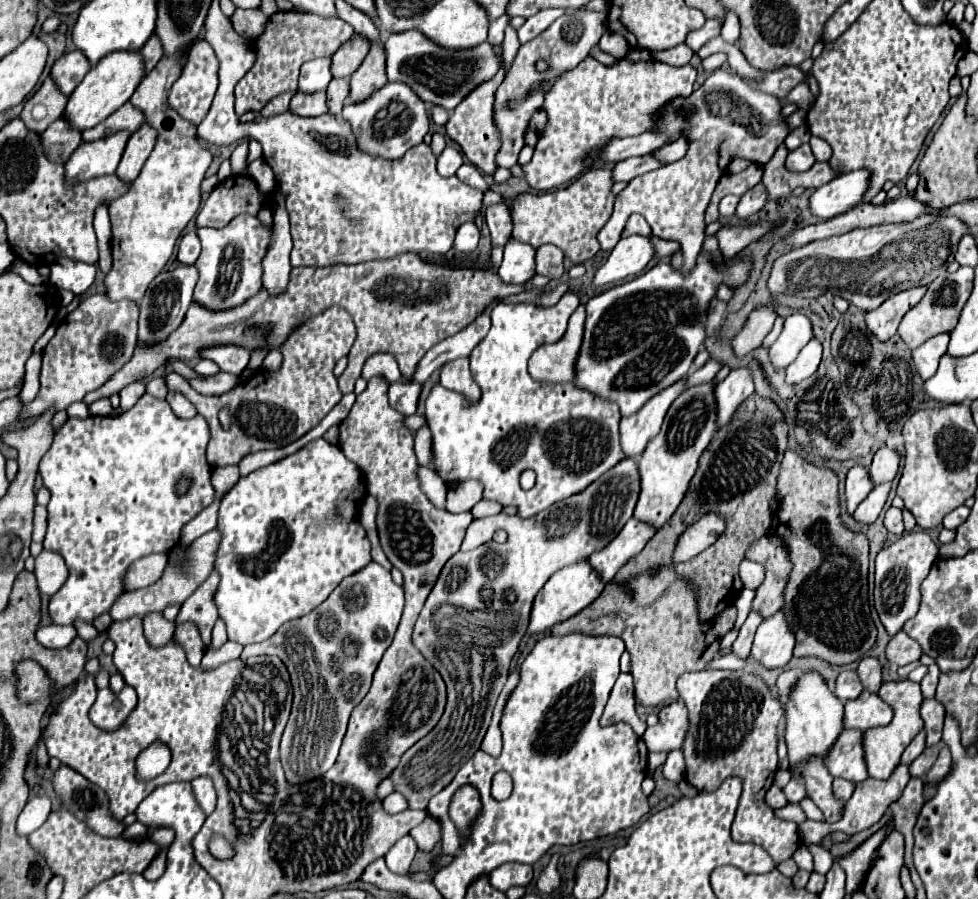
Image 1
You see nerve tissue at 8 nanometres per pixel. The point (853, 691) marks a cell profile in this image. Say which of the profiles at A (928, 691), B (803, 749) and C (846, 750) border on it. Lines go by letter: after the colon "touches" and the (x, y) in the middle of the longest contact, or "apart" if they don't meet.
A: apart
B: touches (836, 695)
C: apart

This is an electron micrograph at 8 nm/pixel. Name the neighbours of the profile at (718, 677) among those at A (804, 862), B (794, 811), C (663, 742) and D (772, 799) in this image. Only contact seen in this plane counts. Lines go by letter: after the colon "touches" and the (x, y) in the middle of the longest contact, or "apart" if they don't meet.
A: touches (795, 851)
B: touches (784, 819)
C: touches (687, 718)
D: touches (765, 800)

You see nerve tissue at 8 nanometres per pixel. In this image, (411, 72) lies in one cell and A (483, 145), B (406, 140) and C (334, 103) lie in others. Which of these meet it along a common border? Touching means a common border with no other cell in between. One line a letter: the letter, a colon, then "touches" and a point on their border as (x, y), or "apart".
A: touches (476, 86)
B: touches (409, 87)
C: apart

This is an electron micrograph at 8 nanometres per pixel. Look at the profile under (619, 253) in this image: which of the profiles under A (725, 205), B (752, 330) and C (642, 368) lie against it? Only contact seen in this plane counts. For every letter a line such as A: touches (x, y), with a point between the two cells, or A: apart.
A: apart
B: apart
C: touches (626, 280)

